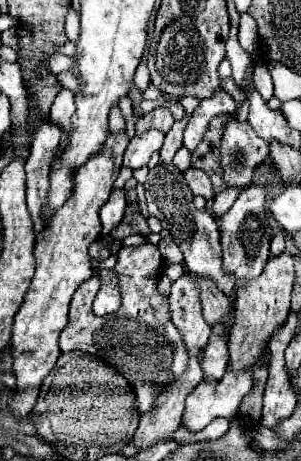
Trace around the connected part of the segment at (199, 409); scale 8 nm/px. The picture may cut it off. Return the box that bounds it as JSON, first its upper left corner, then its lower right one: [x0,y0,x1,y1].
[181,365,253,433]

